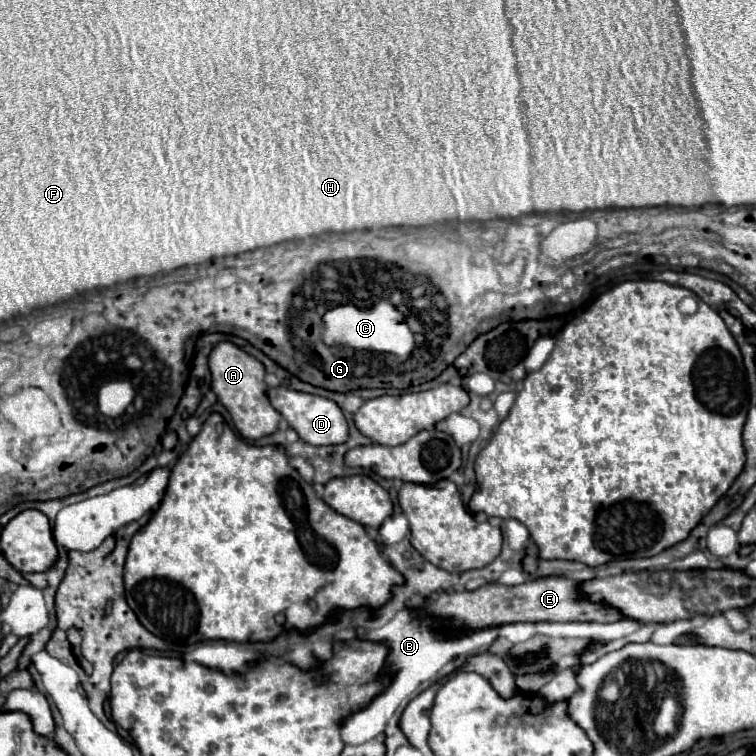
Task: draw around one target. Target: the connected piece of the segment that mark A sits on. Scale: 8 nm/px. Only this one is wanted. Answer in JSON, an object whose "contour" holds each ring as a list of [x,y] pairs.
{"contour":[[[223,341],[213,347],[213,351],[209,355],[209,369],[213,375],[213,383],[211,383],[213,393],[219,397],[223,407],[229,411],[237,431],[245,439],[261,439],[261,437],[267,437],[277,431],[281,415],[269,403],[267,385],[263,381],[265,369],[255,357],[247,355],[237,345]]]}

